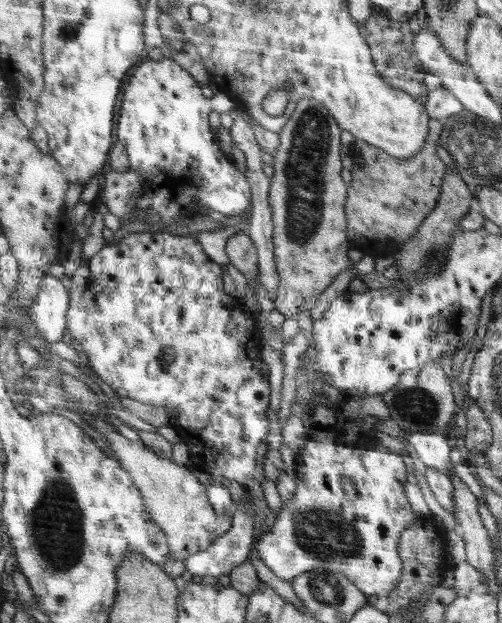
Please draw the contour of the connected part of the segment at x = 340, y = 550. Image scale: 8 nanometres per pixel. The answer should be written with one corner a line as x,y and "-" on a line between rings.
314,426
308,434
303,435
303,441
296,456
296,477
294,478
296,491
294,491
294,499
282,502
281,510
278,512
278,515
276,515
271,531
260,535
256,546
257,555
259,555
260,559
272,570
272,573
282,580
292,581
294,578
299,577
300,574
307,573
307,571
310,570
334,571
347,576
347,578
354,583
355,587
366,597
387,597
397,589
400,577
402,577
402,560
398,555
400,535
402,531
406,530
408,526
411,526
418,517
414,515
414,511
410,509
410,505
408,505
408,501
406,501
406,495
404,495
404,483
406,483
408,471
406,471
404,459
402,459
398,453
392,453
392,451
388,451
386,447
377,445
377,443
369,437
361,439
356,446
345,445
340,441
340,433
342,433
342,427
340,426

